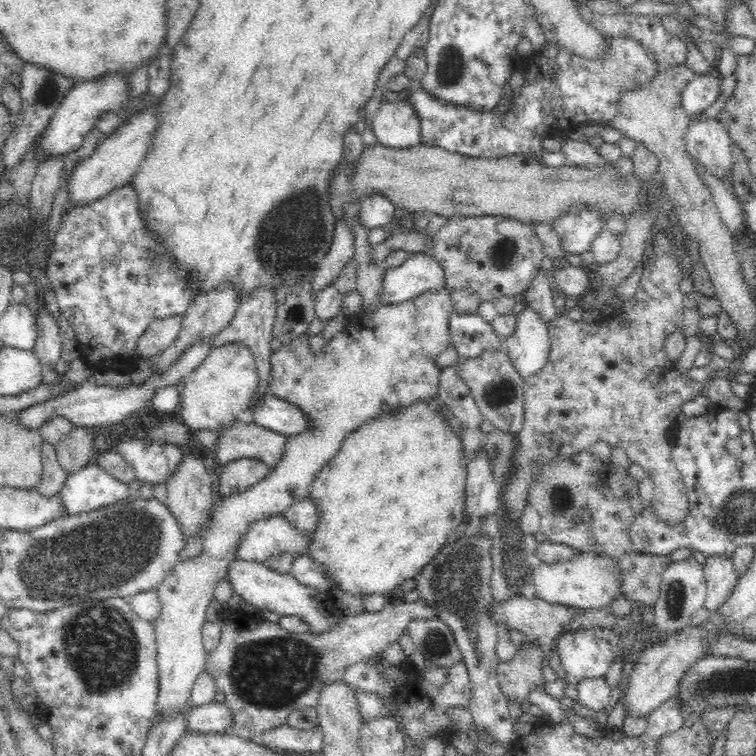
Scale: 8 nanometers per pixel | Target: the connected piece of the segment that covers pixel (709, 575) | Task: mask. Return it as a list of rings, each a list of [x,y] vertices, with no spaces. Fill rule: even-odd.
[[[706,556],[703,571],[707,582],[705,607],[710,612],[716,612],[720,604],[726,600],[730,590],[734,588],[739,574],[733,562],[727,556]]]

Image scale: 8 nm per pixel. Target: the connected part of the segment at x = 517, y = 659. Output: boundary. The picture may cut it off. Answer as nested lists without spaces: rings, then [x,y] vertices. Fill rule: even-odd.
[[[541,647],[534,650],[518,650],[515,656],[497,667],[497,680],[501,692],[508,701],[520,704],[528,698],[528,692],[543,683]]]

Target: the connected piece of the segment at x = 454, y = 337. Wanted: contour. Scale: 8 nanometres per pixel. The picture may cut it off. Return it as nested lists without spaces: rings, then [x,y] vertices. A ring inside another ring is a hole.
[[[451,311],[448,320],[450,346],[460,357],[476,358],[482,352],[500,348],[501,340],[494,333],[490,323],[476,314],[461,314]]]

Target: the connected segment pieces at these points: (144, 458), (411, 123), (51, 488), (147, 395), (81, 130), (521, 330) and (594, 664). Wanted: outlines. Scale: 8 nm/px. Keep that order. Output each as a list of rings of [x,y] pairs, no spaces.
[[[123,437],[113,439],[116,449],[134,467],[136,479],[151,484],[166,482],[183,461],[184,450],[168,444],[145,443]]]
[[[409,99],[382,101],[371,126],[382,146],[400,149],[421,143],[421,120]]]
[[[43,441],[41,450],[43,473],[36,489],[40,494],[50,497],[60,492],[69,473],[60,466],[54,445]]]
[[[205,340],[196,346],[191,346],[180,357],[180,360],[171,366],[165,373],[154,375],[143,383],[143,385],[128,385],[125,387],[113,387],[106,385],[95,385],[92,379],[81,382],[72,392],[62,396],[55,396],[53,399],[41,402],[37,405],[29,406],[24,410],[14,413],[14,418],[10,421],[18,421],[28,429],[37,430],[48,418],[54,414],[67,416],[69,421],[76,426],[96,426],[98,424],[111,425],[122,423],[129,415],[141,413],[152,407],[152,399],[155,392],[169,385],[177,385],[180,380],[185,379],[186,375],[192,372],[210,352],[209,340]]]
[[[108,75],[93,81],[74,83],[64,94],[60,106],[54,110],[48,126],[40,132],[34,142],[34,159],[37,164],[44,164],[46,159],[63,157],[82,146],[84,136],[90,132],[102,113],[110,110],[118,111],[126,105],[126,82],[122,75]]]
[[[528,303],[524,304],[527,306],[516,316],[514,332],[506,345],[514,368],[528,378],[546,364],[550,341],[546,323]]]
[[[589,627],[588,629],[570,630],[558,638],[559,658],[566,671],[567,683],[577,684],[583,679],[604,677],[616,659],[623,656],[618,636],[609,628]]]

